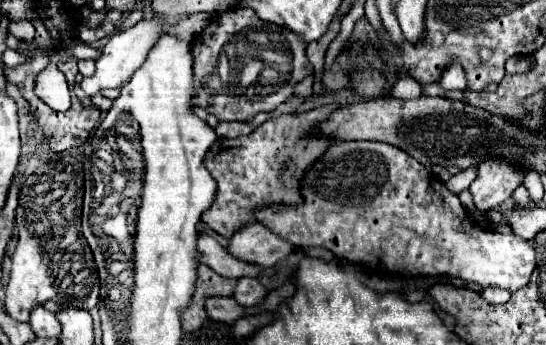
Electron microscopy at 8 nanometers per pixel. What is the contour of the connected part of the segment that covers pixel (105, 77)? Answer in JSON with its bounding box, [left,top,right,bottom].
[80,18,164,96]

